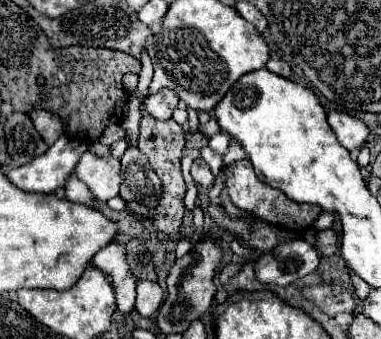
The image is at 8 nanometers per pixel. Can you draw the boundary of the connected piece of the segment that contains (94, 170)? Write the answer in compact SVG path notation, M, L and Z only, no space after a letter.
M86 151L78 161L76 177L90 187L96 199L108 201L118 195L120 161L114 157L98 157Z

